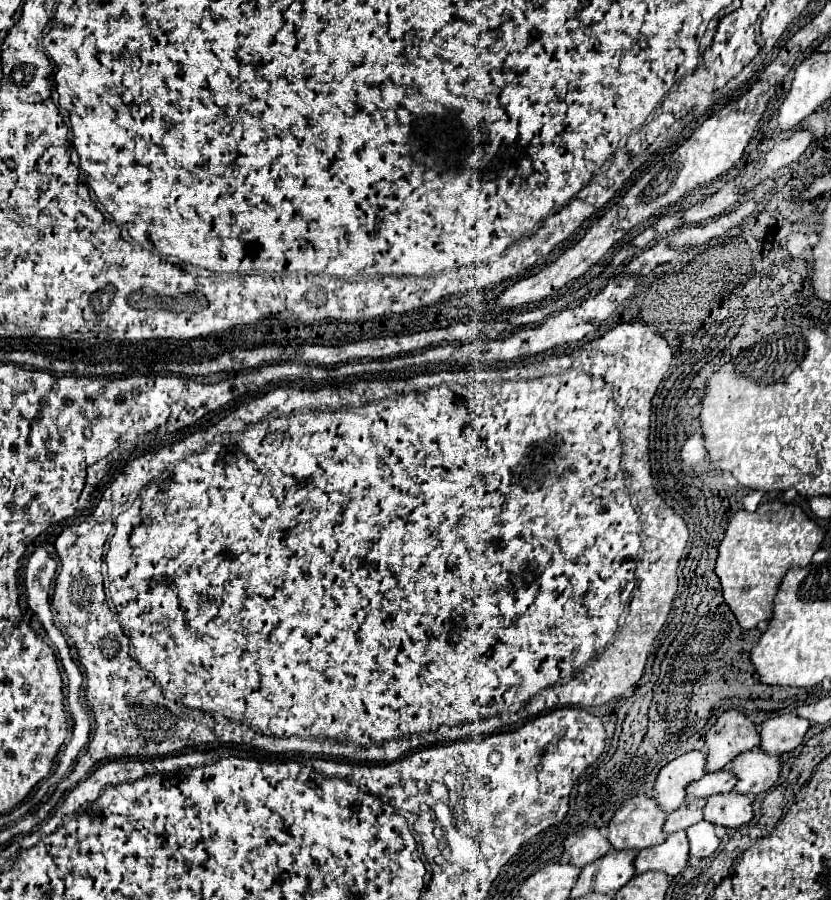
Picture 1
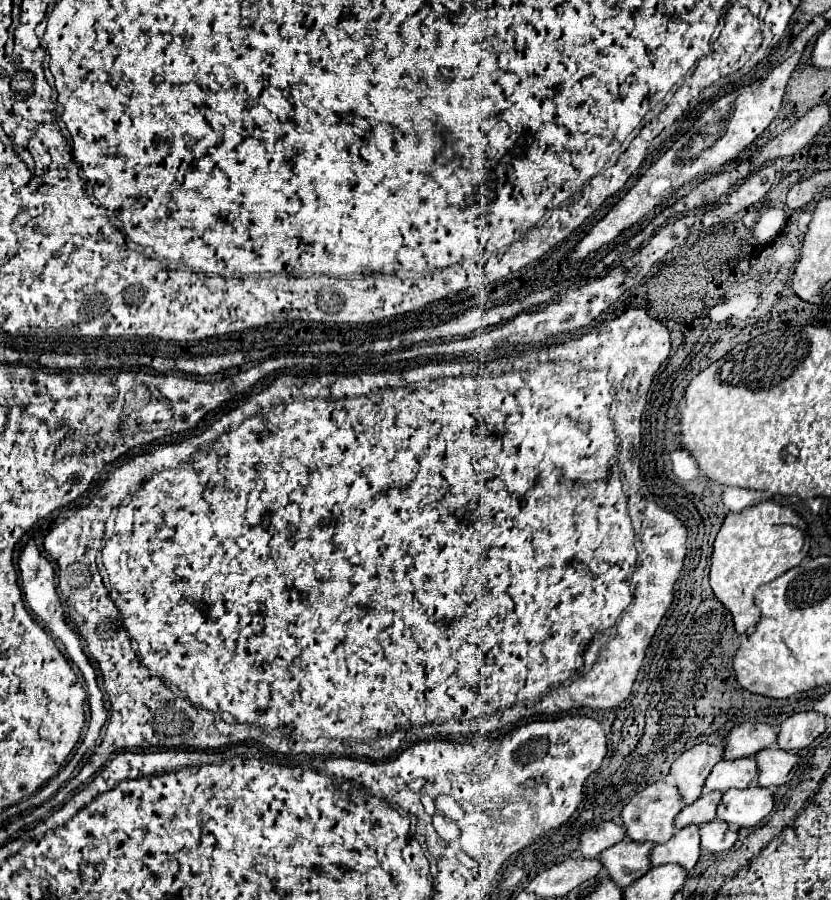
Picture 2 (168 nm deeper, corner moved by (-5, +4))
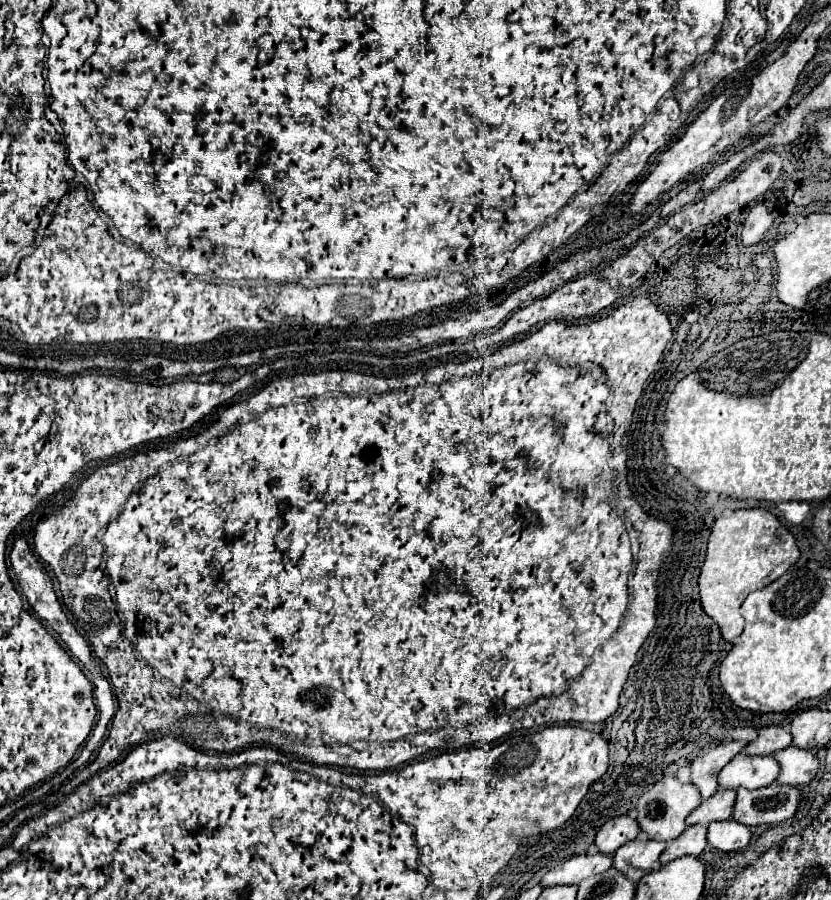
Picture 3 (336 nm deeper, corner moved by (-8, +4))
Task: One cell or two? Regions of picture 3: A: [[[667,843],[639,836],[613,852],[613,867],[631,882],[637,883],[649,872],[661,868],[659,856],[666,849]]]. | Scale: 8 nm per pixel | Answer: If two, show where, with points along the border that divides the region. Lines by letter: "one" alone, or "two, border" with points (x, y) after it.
A: one

